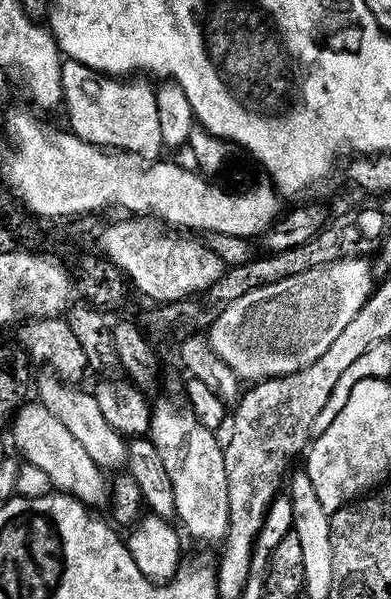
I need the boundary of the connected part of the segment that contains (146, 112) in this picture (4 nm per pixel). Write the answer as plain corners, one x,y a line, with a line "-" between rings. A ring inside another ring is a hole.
67,60
62,66
64,112
70,116
72,133
101,149
135,153
143,162
154,163
164,153
155,88
146,79
115,79
93,73
80,63

